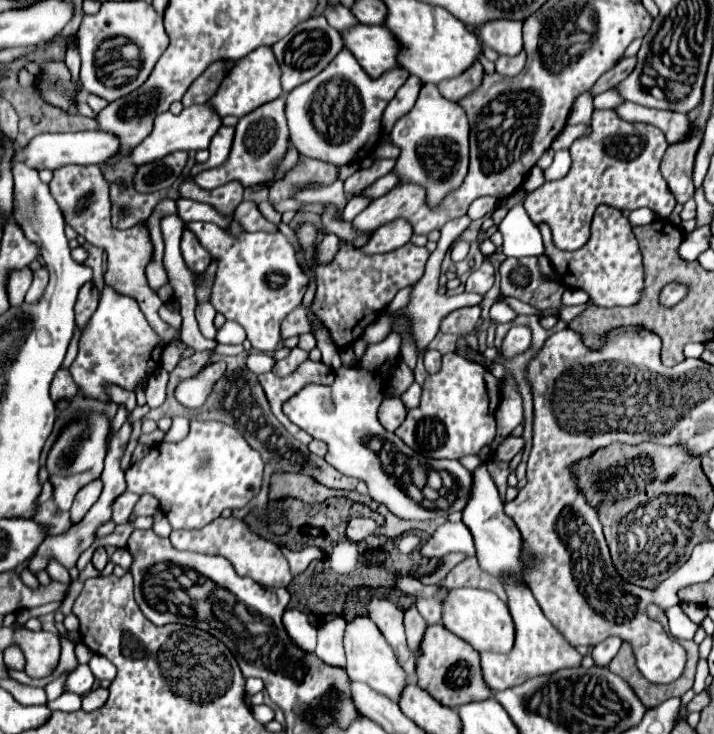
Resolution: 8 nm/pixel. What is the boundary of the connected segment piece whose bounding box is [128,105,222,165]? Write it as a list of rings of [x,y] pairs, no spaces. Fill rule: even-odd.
[[[208,105],[186,107],[180,115],[172,115],[170,111],[166,111],[164,115],[156,117],[152,133],[140,145],[136,145],[132,149],[132,155],[128,159],[134,165],[140,165],[140,163],[152,163],[156,159],[162,159],[164,155],[170,155],[174,151],[200,151],[200,149],[208,149],[210,139],[218,131],[220,125],[222,125],[220,117]]]

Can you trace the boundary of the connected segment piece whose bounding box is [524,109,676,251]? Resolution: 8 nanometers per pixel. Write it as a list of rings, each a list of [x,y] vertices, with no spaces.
[[[612,109],[592,113],[592,133],[578,137],[572,147],[572,167],[566,177],[548,181],[536,191],[528,193],[524,209],[534,223],[548,223],[554,245],[562,251],[576,251],[584,247],[590,237],[594,209],[600,203],[612,205],[620,211],[650,207],[660,217],[670,217],[676,199],[660,173],[660,161],[666,153],[668,141],[658,127],[646,123],[628,123]]]

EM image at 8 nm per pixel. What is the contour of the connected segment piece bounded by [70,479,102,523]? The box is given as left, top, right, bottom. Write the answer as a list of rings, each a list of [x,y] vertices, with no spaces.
[[[94,479],[92,483],[88,483],[88,487],[82,487],[74,499],[74,505],[70,509],[72,515],[72,523],[78,523],[82,519],[82,515],[98,501],[102,493],[102,479]]]

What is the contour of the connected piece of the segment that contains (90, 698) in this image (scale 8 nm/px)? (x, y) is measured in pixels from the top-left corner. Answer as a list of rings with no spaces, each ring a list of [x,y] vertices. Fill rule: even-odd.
[[[96,687],[96,689],[92,689],[90,693],[86,693],[82,697],[82,709],[84,711],[94,711],[94,709],[102,707],[106,703],[106,699],[108,699],[108,689]]]

